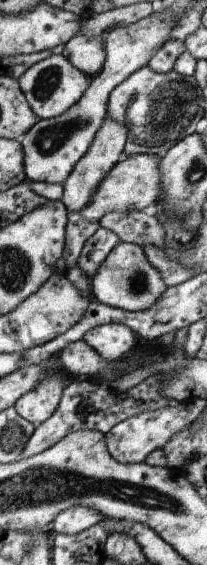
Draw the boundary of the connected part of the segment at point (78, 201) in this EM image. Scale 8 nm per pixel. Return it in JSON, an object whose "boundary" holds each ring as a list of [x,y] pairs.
{"boundary":[[[110,114],[104,118],[104,124],[98,130],[98,134],[94,138],[94,143],[90,146],[88,154],[80,159],[80,162],[76,164],[76,168],[74,168],[72,174],[68,176],[68,180],[65,182],[62,201],[66,204],[69,212],[80,212],[80,210],[84,210],[92,202],[92,198],[94,198],[94,194],[98,190],[98,184],[101,184],[102,180],[105,180],[106,176],[110,174],[110,170],[124,158],[125,146],[129,136],[129,128],[126,128],[124,124],[114,120]]]}

